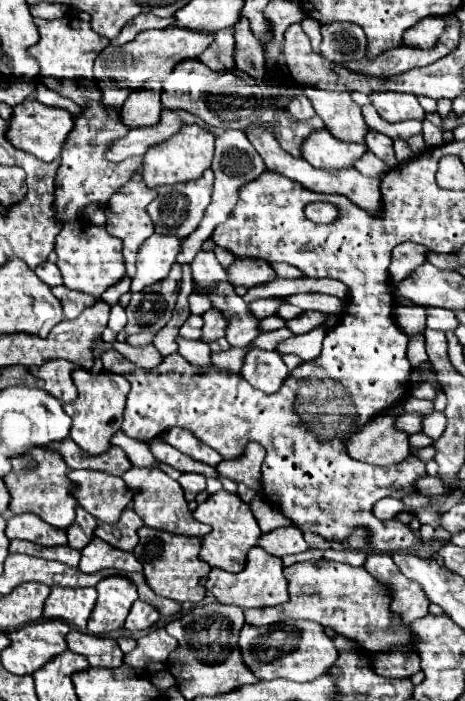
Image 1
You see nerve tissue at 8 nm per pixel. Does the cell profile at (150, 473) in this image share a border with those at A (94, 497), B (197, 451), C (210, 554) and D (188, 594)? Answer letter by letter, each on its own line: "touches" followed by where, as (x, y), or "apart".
A: touches (129, 487)
B: apart
C: touches (201, 522)
D: touches (172, 532)

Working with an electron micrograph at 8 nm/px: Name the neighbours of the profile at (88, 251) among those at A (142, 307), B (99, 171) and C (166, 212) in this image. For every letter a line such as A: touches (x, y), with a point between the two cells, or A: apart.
A: apart
B: touches (72, 218)
C: apart

